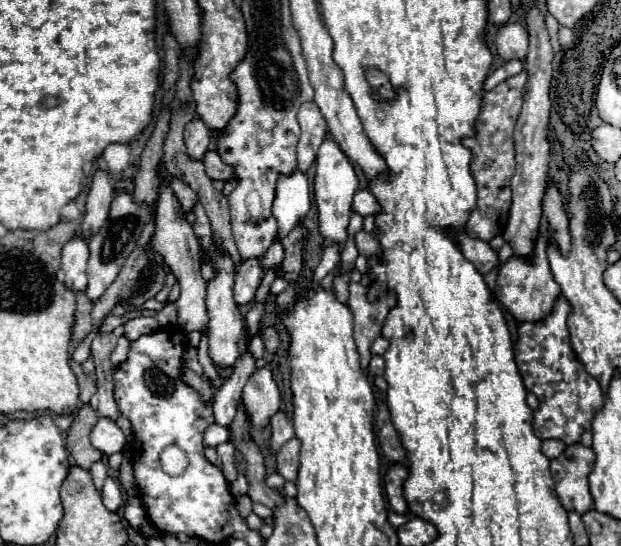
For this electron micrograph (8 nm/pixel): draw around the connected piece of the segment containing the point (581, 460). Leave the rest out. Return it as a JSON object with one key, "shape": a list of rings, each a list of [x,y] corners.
{"shape":[[[582,444],[568,446],[562,456],[550,462],[550,472],[556,482],[556,494],[566,510],[584,514],[592,508],[588,490],[588,474],[594,464],[594,450]]]}

